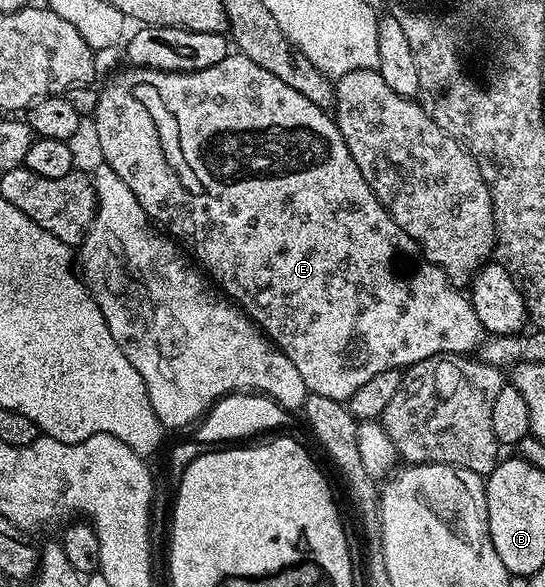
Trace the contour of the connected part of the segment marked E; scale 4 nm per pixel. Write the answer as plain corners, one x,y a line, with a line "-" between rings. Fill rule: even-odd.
229,53
217,61
217,65
209,65
209,69
200,71
158,71
132,66
126,70
116,79
102,84
99,92
93,122
95,139
103,154
102,162
129,185
133,197
141,201
141,209
145,209
152,224
158,225
180,244
191,246
190,254
212,280
215,278
220,283
222,294
238,304
259,330
285,353
285,357
297,365
297,373
301,373
303,386
310,394
346,401
365,385
365,381
377,377
377,373
406,369
434,355
467,355
484,340
485,332
481,321
477,321
477,313
473,313
470,298
447,280
440,267
423,258
405,229
393,221
377,193
369,189
369,181
365,181
361,169
357,169
357,161
353,161
353,153
349,153
349,145
345,145
338,125
324,108
313,105
309,97
301,97
297,89
285,85
285,81
273,77
273,73
261,69
261,65
253,65
249,57
238,53

